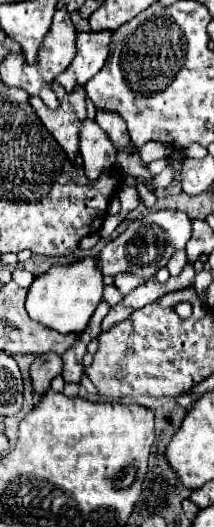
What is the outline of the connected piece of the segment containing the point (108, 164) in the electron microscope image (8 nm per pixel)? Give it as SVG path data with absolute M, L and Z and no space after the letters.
M86 120L80 130L80 154L84 160L86 178L100 178L106 170L116 168L116 148L98 128L96 122Z

